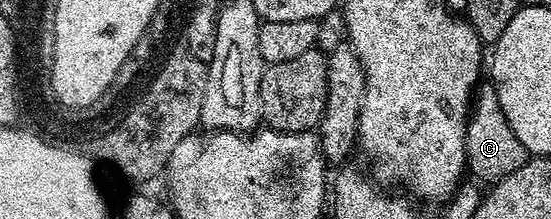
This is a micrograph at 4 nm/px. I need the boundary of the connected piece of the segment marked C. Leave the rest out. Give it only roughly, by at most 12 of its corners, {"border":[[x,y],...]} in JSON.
{"border":[[482,85],[465,129],[468,173],[492,184],[530,157]]}

